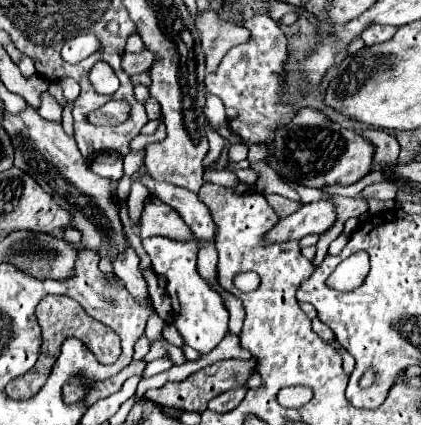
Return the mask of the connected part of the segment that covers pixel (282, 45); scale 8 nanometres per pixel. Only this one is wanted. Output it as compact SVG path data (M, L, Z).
M253 16L253 18L249 18L245 22L244 27L249 30L251 40L245 42L245 44L239 44L239 46L231 48L225 54L225 58L221 60L217 72L215 74L207 74L205 87L208 92L220 96L223 104L225 104L227 122L229 122L229 128L233 132L237 132L245 140L265 144L267 140L273 138L273 132L275 132L277 122L281 118L285 118L293 110L291 106L279 104L279 92L281 92L281 86L283 86L283 74L285 74L283 72L283 62L287 60L287 38L285 38L283 30L269 16Z

